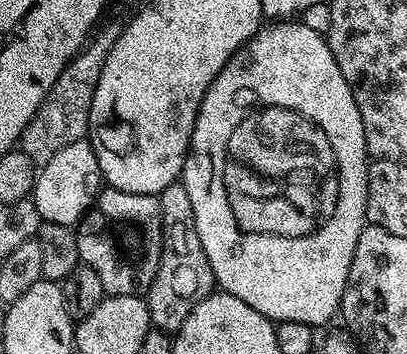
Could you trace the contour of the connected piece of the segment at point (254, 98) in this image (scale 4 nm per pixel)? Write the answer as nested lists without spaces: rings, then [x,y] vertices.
[[[270,22],[259,28],[256,35],[243,48],[232,54],[224,70],[220,70],[220,74],[216,74],[214,81],[208,86],[196,114],[190,139],[190,152],[186,155],[180,177],[184,190],[188,192],[188,199],[192,202],[194,229],[200,238],[200,246],[204,246],[204,254],[212,266],[217,287],[248,302],[252,310],[260,310],[260,314],[275,322],[287,320],[319,326],[318,324],[328,323],[333,316],[337,317],[348,282],[348,270],[352,266],[352,254],[356,254],[356,242],[368,223],[367,163],[364,122],[360,118],[356,98],[352,98],[352,90],[348,82],[344,82],[344,74],[340,74],[340,66],[336,66],[336,58],[330,49],[329,39],[323,33],[310,30],[303,22]]]

